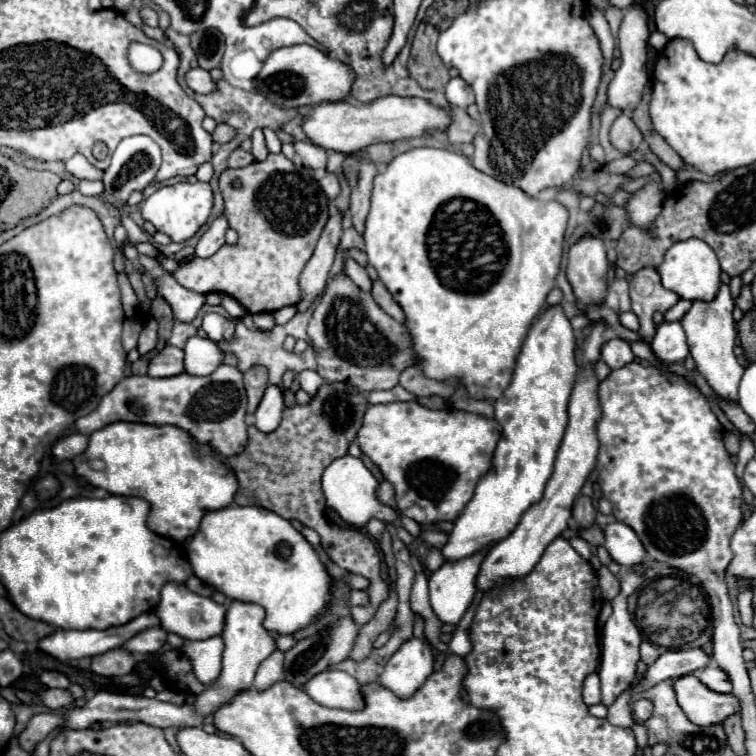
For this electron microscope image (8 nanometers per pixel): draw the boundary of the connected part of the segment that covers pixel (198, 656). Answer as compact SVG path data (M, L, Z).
M212 636L206 640L184 640L182 654L190 660L194 676L204 686L210 686L218 678L222 670L222 650L224 642L220 636Z

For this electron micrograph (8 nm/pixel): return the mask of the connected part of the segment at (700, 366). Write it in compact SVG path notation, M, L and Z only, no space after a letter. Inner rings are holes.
M722 284L714 300L710 302L696 300L690 312L680 320L688 336L688 346L690 346L690 354L694 356L696 370L706 378L706 382L716 392L716 396L726 402L738 402L738 384L744 374L744 368L734 356L736 328L734 328L732 310L734 310L734 298L730 296L730 286Z

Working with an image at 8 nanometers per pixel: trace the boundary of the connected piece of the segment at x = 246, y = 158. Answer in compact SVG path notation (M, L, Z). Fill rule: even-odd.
M236 148L236 150L228 156L228 166L230 166L230 168L244 168L244 166L248 166L248 164L252 164L252 162L254 162L252 154L246 152L246 150L242 150L242 148Z

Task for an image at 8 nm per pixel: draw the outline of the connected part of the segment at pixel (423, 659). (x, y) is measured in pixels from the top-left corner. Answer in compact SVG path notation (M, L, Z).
M408 640L386 664L380 684L400 698L410 698L432 674L434 656L430 648L418 640Z

